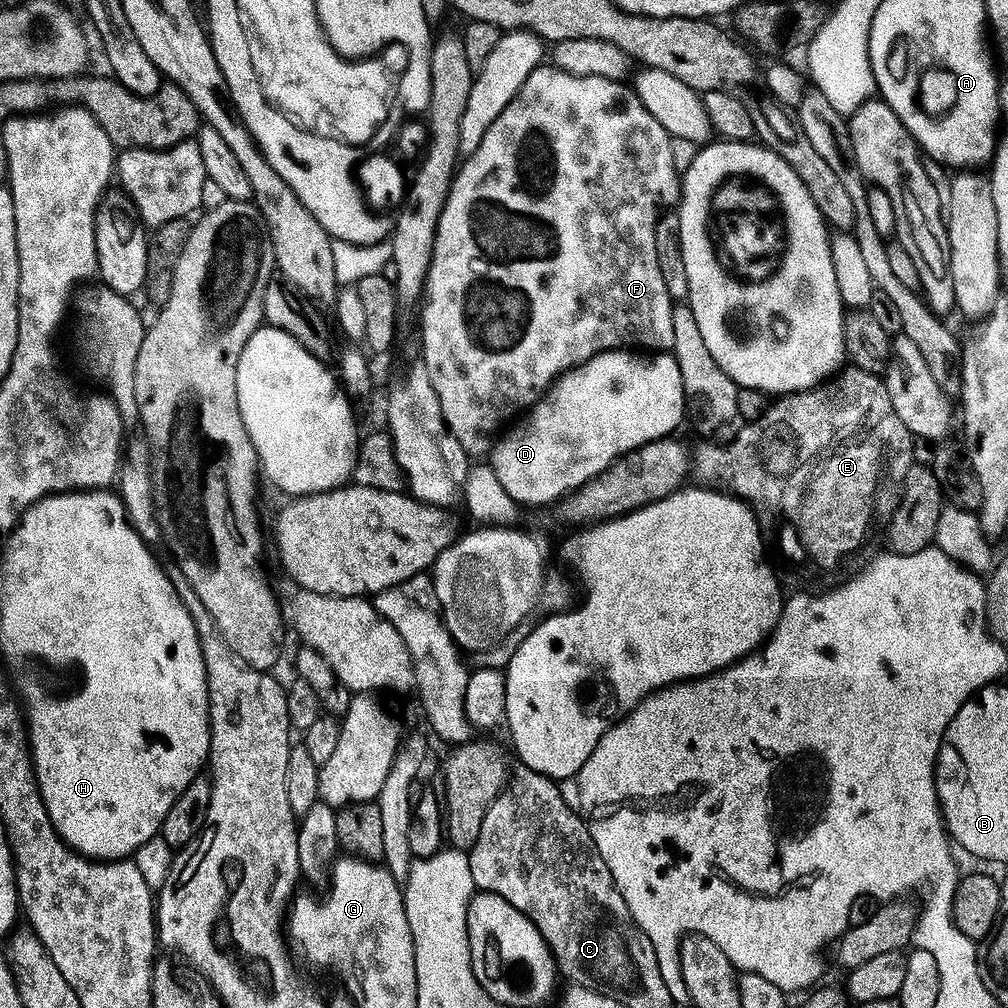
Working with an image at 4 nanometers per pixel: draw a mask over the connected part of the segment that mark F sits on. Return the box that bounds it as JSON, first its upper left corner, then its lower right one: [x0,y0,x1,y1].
[420,66,682,457]

